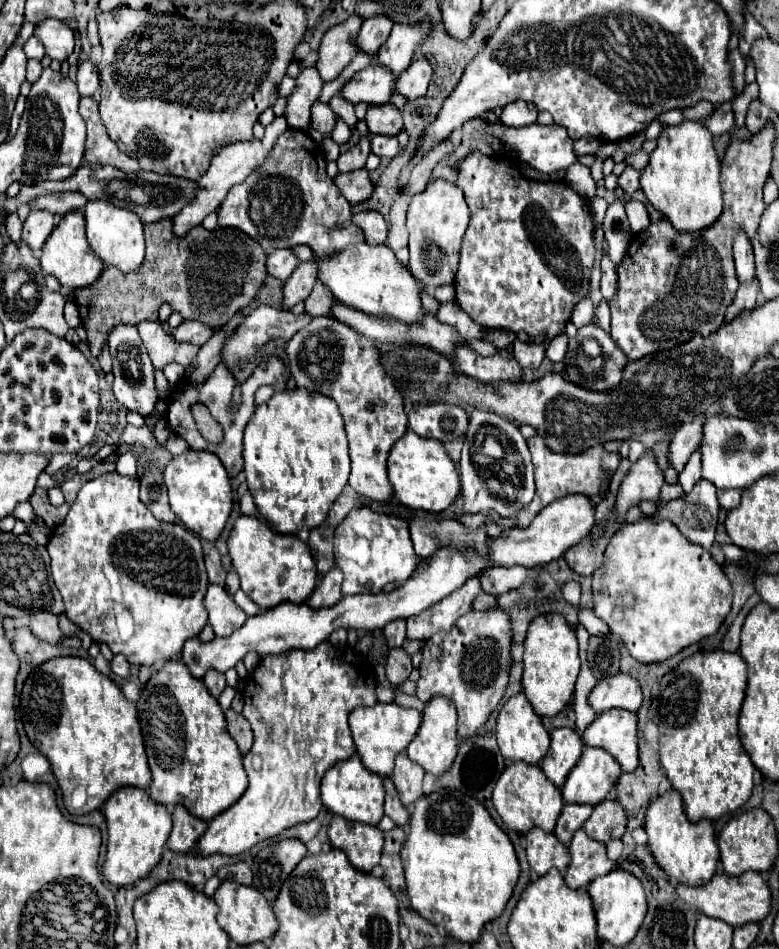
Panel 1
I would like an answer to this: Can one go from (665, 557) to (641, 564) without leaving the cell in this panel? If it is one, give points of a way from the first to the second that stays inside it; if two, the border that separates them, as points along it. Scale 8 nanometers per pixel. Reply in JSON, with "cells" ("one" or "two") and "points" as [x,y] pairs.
{"cells":"one","points":[[653,562]]}

